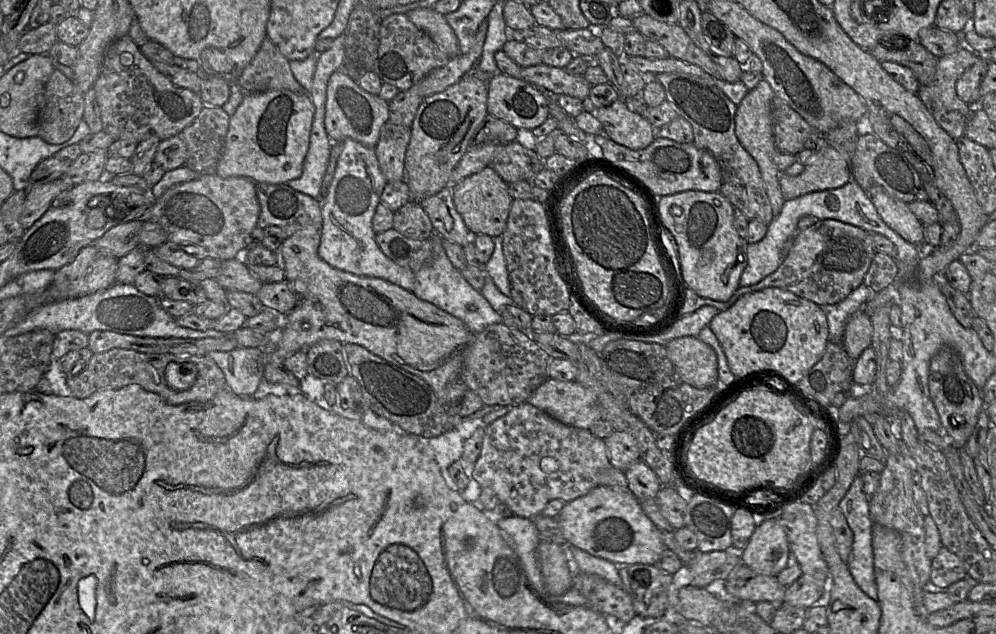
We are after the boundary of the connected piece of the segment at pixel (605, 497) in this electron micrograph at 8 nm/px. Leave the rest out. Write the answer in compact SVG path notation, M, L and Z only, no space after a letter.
M598 486L586 495L567 502L557 520L569 545L606 559L617 567L657 565L666 548L663 534L644 513L640 501L628 487Z

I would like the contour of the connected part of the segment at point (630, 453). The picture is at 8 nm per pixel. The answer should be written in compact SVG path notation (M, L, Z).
M614 430L604 441L614 468L626 471L634 462L640 460L639 444L632 435Z

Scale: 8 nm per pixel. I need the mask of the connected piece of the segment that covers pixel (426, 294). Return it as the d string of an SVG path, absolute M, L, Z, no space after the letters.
M434 233L431 237L432 261L415 272L415 283L412 290L419 299L428 301L445 312L460 319L472 334L482 332L491 324L503 322L480 291L475 290L462 276L460 270L450 262L442 245L442 238Z

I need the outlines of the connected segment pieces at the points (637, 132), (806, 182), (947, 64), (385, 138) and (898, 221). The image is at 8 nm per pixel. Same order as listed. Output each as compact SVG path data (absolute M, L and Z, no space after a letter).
M623 99L591 112L602 125L602 133L615 143L632 150L649 146L657 137L656 129L642 115L628 107Z
M830 145L821 150L797 176L780 173L779 185L785 201L811 192L836 189L852 179L848 161Z
M965 45L954 52L938 58L936 72L933 80L927 85L920 85L917 92L927 110L936 122L954 139L964 136L967 123L971 117L973 106L961 100L956 93L956 81L964 71L974 65L980 55L973 52Z
M387 121L381 129L375 153L380 169L388 182L405 181L405 155L411 127Z
M880 186L871 187L867 193L878 214L891 229L914 245L924 244L924 225L907 203L893 198Z

